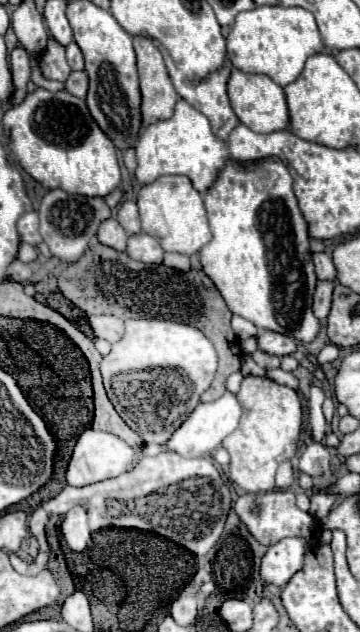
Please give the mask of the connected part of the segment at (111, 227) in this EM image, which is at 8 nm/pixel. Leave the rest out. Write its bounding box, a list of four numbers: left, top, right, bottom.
[96,217,128,251]

